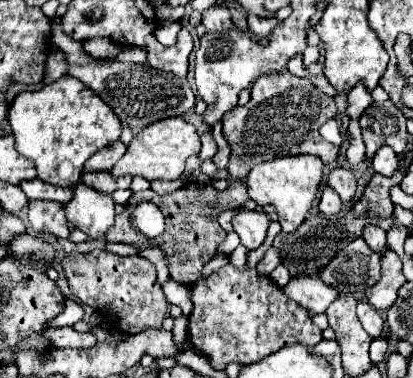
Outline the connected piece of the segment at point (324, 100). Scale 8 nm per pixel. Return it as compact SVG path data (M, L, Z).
M289 71L261 75L251 87L251 101L225 113L221 121L223 135L231 147L229 175L243 181L255 165L283 155L317 155L325 165L331 165L339 147L327 143L319 129L325 121L333 119L335 113L335 99L319 91L309 79L301 79Z

